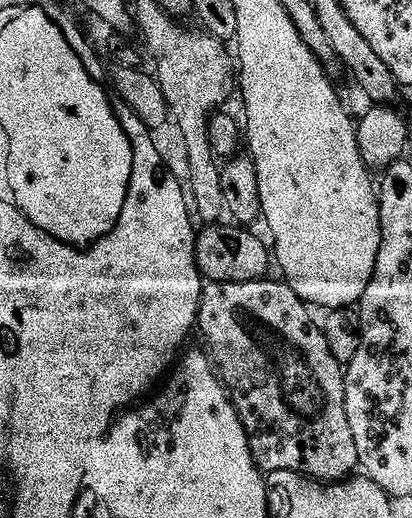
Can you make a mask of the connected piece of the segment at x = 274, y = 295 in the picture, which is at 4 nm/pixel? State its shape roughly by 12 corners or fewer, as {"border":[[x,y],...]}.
{"border":[[284,281],[197,326],[262,471],[358,469],[345,371]]}

